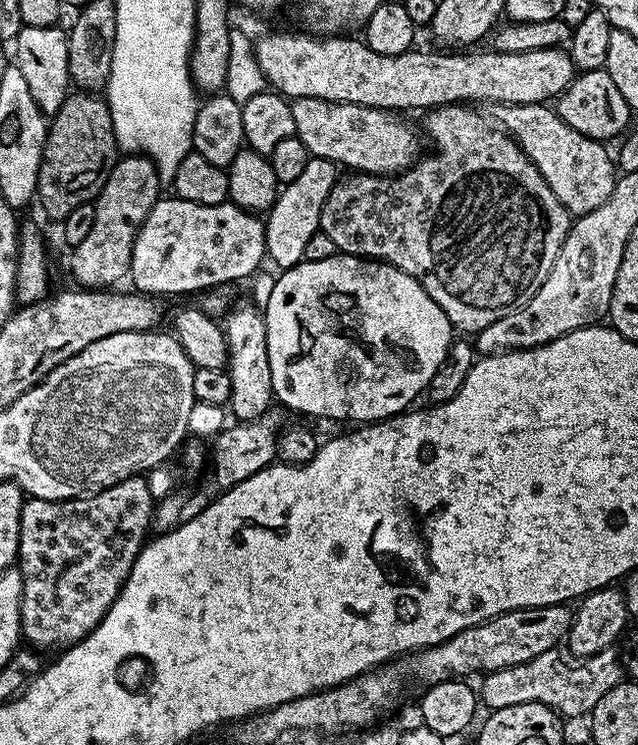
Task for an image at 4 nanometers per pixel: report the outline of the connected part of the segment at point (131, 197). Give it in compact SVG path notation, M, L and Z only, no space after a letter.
M124 154L119 157L110 170L110 178L106 178L106 186L102 186L100 195L96 197L94 205L94 224L90 229L90 234L82 239L78 245L71 249L72 253L72 276L77 280L77 285L88 290L108 290L120 279L129 275L132 266L132 251L138 230L144 224L145 218L150 214L150 210L156 205L156 201L161 199L162 185L160 175L154 166L154 162L143 154Z

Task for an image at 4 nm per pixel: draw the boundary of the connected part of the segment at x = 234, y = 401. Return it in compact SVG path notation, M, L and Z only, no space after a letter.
M233 303L222 320L224 337L228 343L230 398L227 407L237 421L257 420L265 410L273 407L270 354L266 350L266 322L264 313L252 304Z

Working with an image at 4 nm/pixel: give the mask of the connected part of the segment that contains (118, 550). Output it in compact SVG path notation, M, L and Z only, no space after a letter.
M143 475L131 476L100 492L74 500L25 499L20 519L20 554L18 567L24 585L20 607L20 630L33 649L72 647L102 622L106 610L118 598L138 554L144 548L152 528L154 499L152 488Z

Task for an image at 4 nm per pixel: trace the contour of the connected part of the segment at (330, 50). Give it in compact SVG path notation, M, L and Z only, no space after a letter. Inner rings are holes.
M272 32L269 36L264 36L255 41L255 51L258 66L261 67L262 73L265 74L267 83L271 85L275 91L281 96L289 98L322 98L329 100L335 104L357 104L363 108L386 108L389 110L404 110L400 108L424 108L423 110L431 110L434 108L443 108L446 104L464 104L472 102L468 100L485 100L491 106L499 106L502 104L543 104L552 102L559 97L560 93L565 92L568 85L572 83L577 75L578 69L575 62L572 61L571 51L565 50L563 47L547 48L546 50L530 50L529 52L497 52L489 50L489 52L474 52L478 50L452 50L456 52L416 52L417 50L409 50L391 56L390 54L377 54L376 51L370 50L370 46L364 43L363 39L347 40L344 34L328 34L321 38L316 34L307 34L303 36L300 32Z

